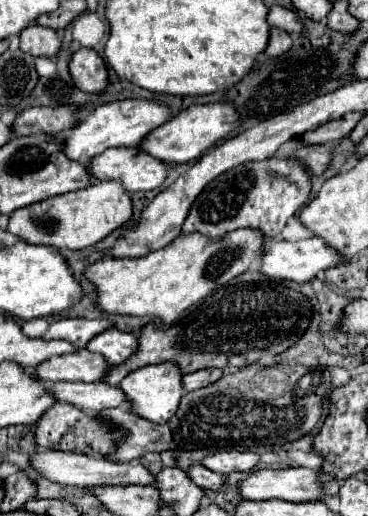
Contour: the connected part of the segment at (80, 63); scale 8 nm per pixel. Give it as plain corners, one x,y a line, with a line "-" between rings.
79,49
69,61
73,83
85,93
101,93
107,85
107,67
93,49

